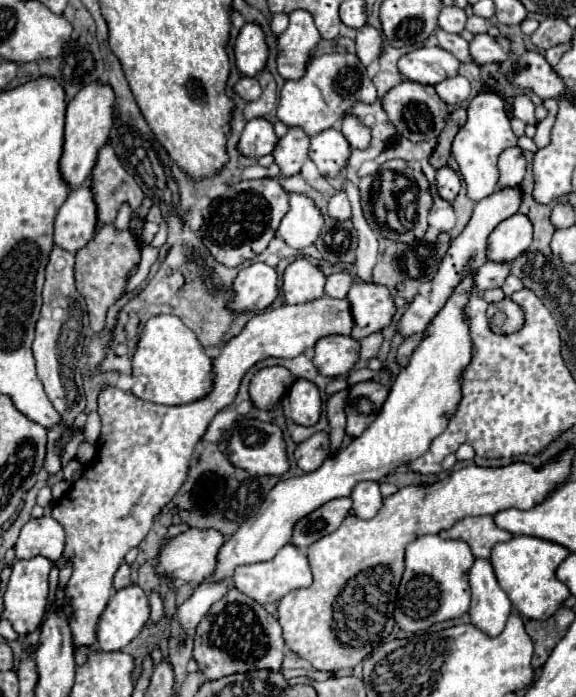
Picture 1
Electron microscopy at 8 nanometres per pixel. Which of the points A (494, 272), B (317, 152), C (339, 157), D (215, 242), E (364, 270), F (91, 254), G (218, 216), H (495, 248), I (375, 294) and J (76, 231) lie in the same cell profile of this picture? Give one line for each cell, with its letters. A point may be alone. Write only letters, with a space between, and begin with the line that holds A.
A
B C
D G
E
F
H
I
J

